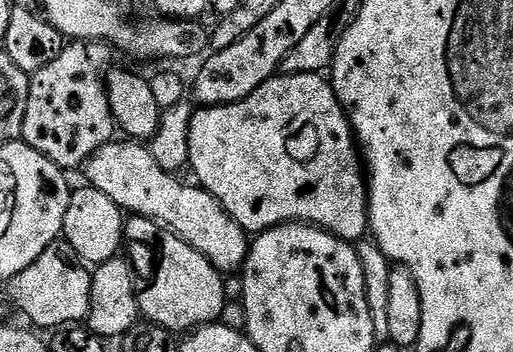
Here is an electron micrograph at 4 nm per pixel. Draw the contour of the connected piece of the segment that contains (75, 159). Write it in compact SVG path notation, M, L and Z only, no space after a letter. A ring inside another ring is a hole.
M70 42L63 47L53 62L48 62L44 70L30 76L28 90L28 106L24 110L24 126L22 127L21 143L32 146L44 158L63 170L81 169L96 150L111 143L115 139L116 125L112 118L112 110L108 106L108 96L104 77L112 67L110 61L111 45L101 42Z

